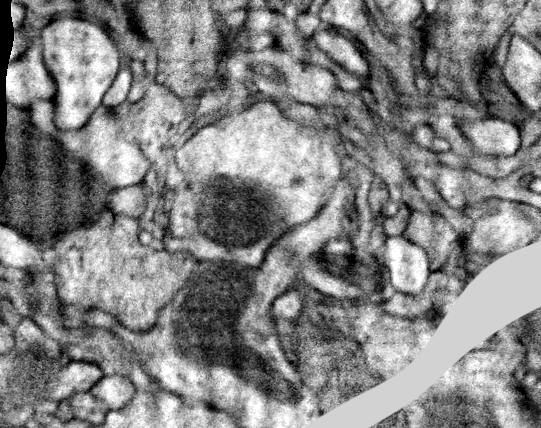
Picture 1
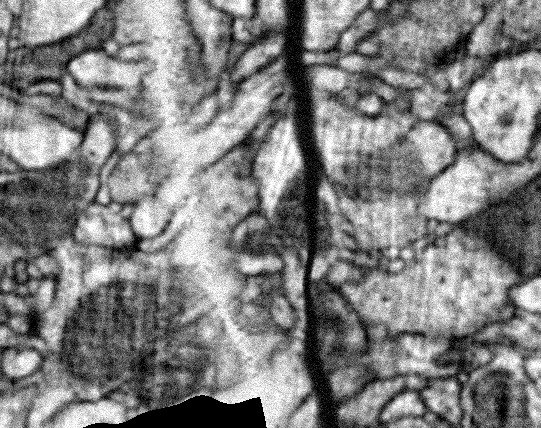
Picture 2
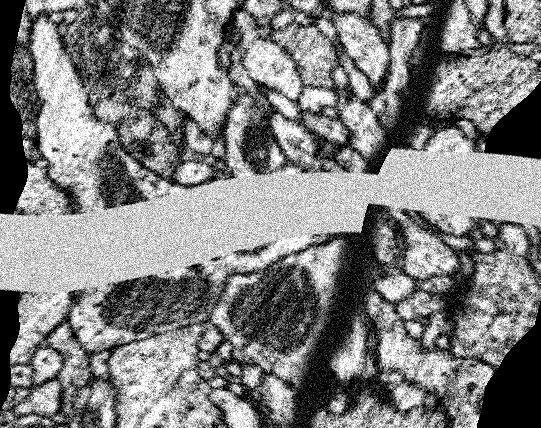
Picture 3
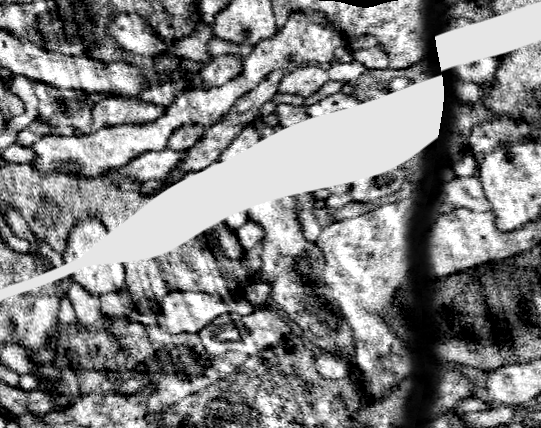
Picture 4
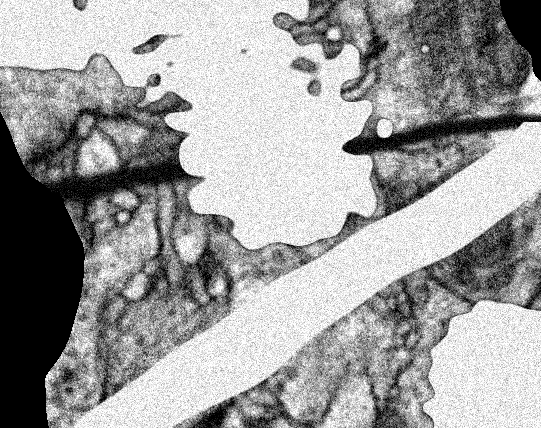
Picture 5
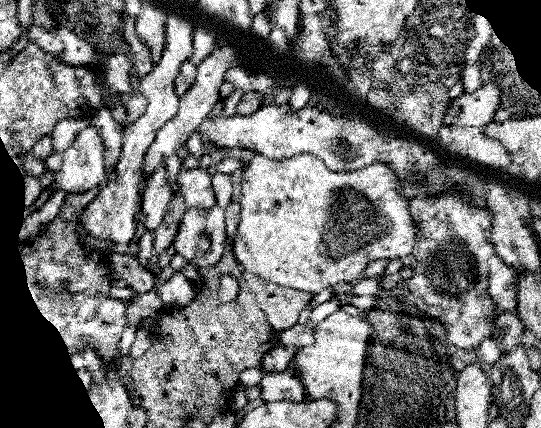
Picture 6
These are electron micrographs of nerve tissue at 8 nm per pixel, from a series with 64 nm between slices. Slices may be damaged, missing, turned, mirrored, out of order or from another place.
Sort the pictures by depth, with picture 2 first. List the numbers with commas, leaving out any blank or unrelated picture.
2, 5, 3, 1, 6, 4

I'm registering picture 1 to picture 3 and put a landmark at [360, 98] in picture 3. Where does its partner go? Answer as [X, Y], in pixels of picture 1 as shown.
[417, 188]

